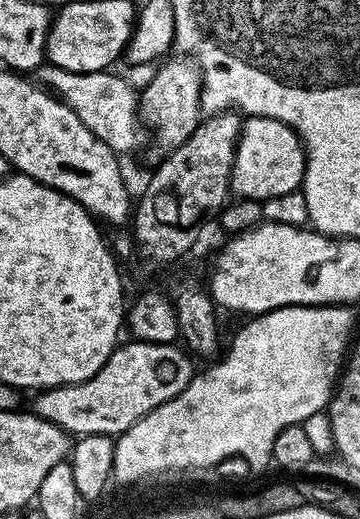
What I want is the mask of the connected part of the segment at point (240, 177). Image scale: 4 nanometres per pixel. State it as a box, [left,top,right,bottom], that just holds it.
[230,117,306,201]

